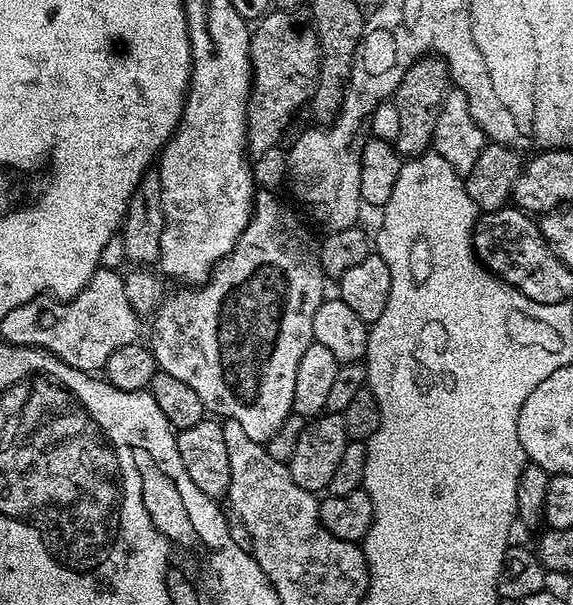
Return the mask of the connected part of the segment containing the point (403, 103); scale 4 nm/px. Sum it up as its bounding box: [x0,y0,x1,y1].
[392,54,449,157]

